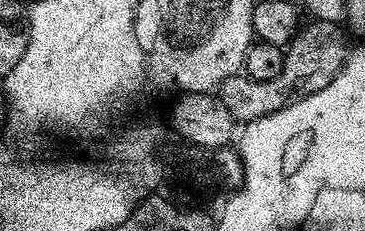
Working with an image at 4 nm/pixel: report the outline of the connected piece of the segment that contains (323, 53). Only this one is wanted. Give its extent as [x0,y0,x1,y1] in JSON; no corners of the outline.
[217,20,349,124]

